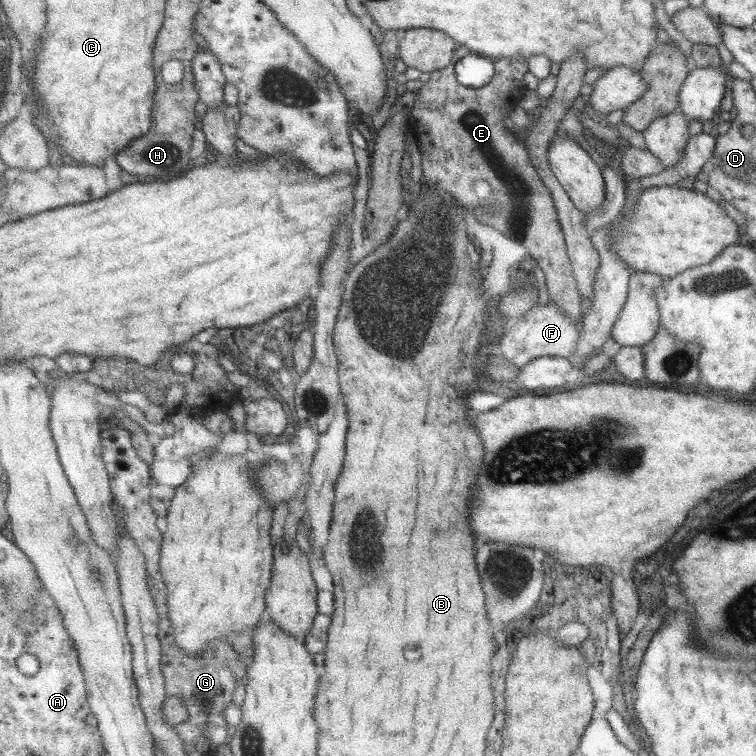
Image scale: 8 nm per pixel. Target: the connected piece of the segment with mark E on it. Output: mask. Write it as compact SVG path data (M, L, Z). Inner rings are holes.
M462 45L456 50L453 62L444 69L435 71L430 79L417 91L418 97L411 109L411 132L423 155L423 175L438 189L456 197L464 206L475 210L475 217L483 225L488 225L502 233L505 237L517 240L528 250L528 254L536 258L538 267L545 277L548 296L553 306L559 306L563 315L567 315L573 322L583 318L581 314L580 292L574 279L570 259L567 255L565 236L562 226L558 222L557 208L553 208L550 190L541 184L541 176L535 174L527 158L527 147L524 141L518 138L513 129L505 126L505 118L519 106L519 100L525 96L527 86L523 78L527 74L527 59L523 56L494 58L496 75L483 88L469 88L459 82L456 75L456 62L471 54L473 51Z

